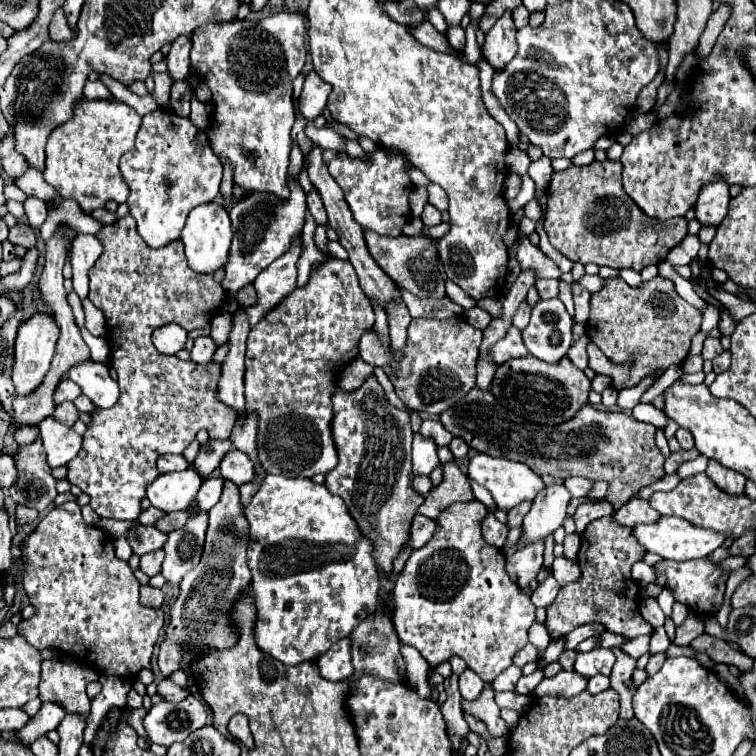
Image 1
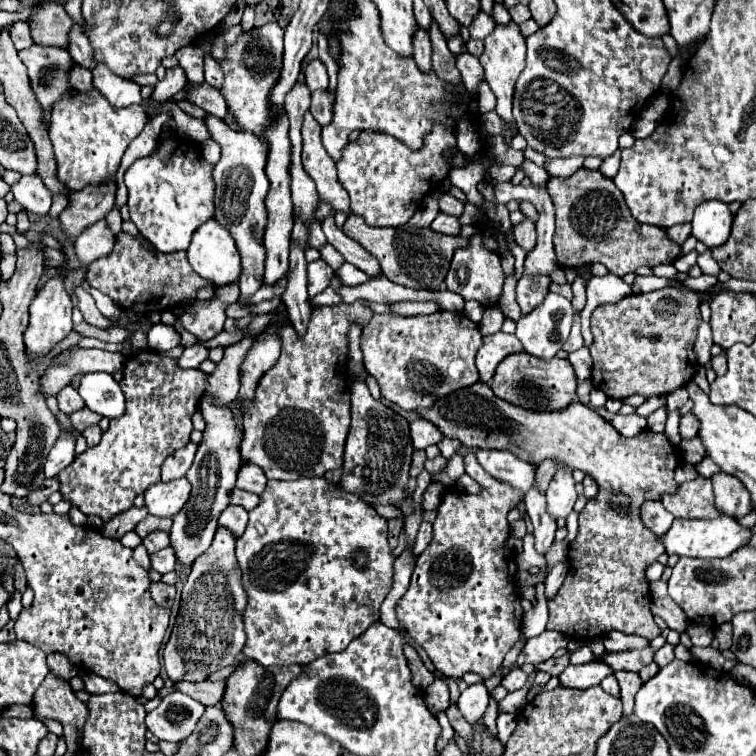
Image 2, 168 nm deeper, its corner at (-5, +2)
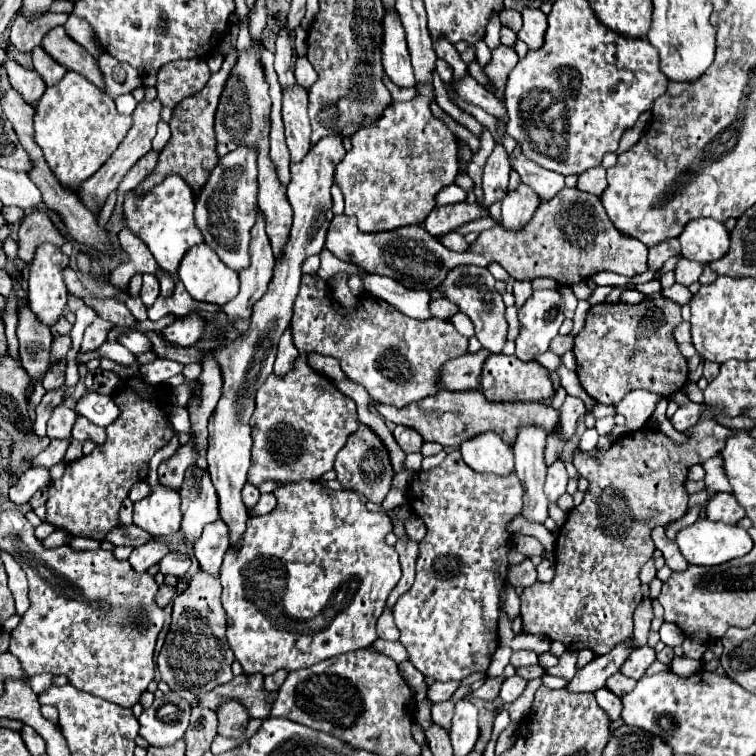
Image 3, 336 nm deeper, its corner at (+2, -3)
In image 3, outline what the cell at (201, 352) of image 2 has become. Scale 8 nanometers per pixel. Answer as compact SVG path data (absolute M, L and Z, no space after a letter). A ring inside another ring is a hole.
M157 358L155 362L141 366L141 376L143 376L145 382L163 384L163 382L167 382L171 376L181 374L183 368L185 368L185 366L183 366L181 362L167 360L167 358Z

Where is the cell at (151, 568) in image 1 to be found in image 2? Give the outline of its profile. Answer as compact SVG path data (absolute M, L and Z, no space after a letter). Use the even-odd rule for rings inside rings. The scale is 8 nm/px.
M170 547L150 555L150 559L152 559L152 569L156 569L162 575L174 571L174 567L176 567L176 555L174 555L174 549L170 549Z

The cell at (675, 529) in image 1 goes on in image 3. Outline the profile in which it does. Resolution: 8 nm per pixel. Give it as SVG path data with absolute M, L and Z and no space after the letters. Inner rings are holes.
M699 518L697 522L693 522L691 526L683 528L677 534L677 546L689 564L717 566L729 562L731 558L745 556L753 548L753 540L747 534L747 530L737 524L723 524L723 522L711 522L707 518Z

